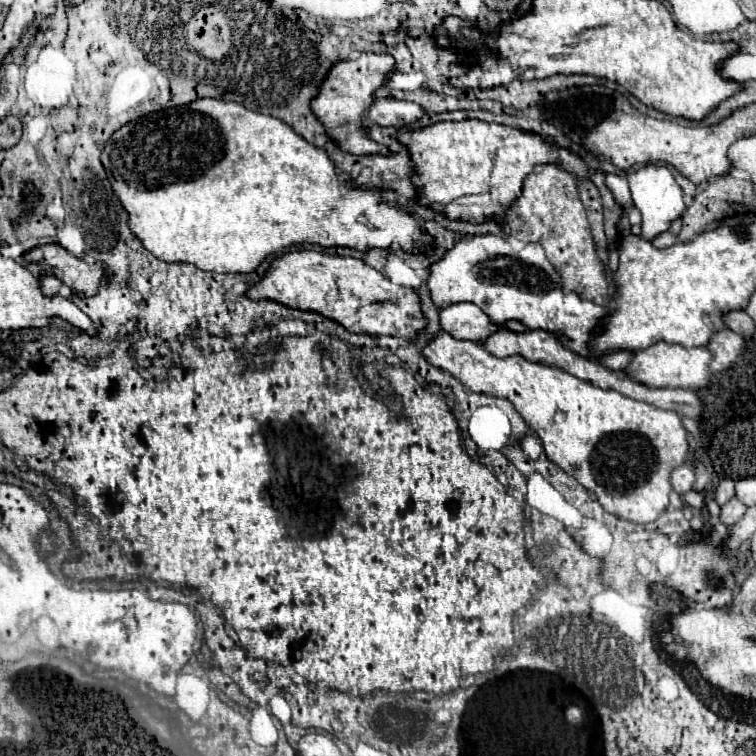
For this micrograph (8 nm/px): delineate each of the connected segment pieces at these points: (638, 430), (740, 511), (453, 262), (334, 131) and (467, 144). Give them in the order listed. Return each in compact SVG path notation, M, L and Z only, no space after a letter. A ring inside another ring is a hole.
M439 330L423 346L421 354L429 364L449 372L465 386L469 386L473 392L483 392L511 400L517 412L529 424L529 428L533 428L539 434L547 458L555 462L559 468L563 468L567 474L575 476L587 490L595 492L597 500L607 512L621 516L633 524L645 524L657 520L661 512L667 508L671 492L669 474L673 468L681 466L687 456L687 432L679 420L679 414L671 410L659 410L647 402L633 400L615 390L603 390L595 384L575 378L573 374L561 368L535 364L521 356L495 358L489 352L485 352L483 346L471 340L457 340L445 330Z
M731 498L727 504L723 504L723 506L721 506L719 520L721 520L723 524L731 526L731 524L735 524L735 522L745 514L745 510L747 510L747 508L745 508L737 498Z
M495 234L459 238L453 248L441 256L441 260L429 266L427 286L437 308L445 308L457 302L471 302L479 308L485 308L493 324L517 320L529 330L545 330L563 338L561 342L571 352L584 357L593 355L587 342L595 328L601 324L603 316L609 314L609 310L603 306L581 300L575 294L563 294L561 278L551 266L539 242L525 244L521 250L517 250L515 256L515 248L509 244L509 240ZM485 298L489 300L489 306L485 306Z
M363 52L357 60L335 62L327 72L327 78L319 84L319 94L311 100L311 110L323 124L327 136L345 152L351 154L389 154L389 150L367 138L367 130L361 124L365 110L375 100L373 92L383 86L389 72L395 68L395 60L389 54Z
M463 120L437 122L421 130L395 132L395 138L399 138L403 146L407 146L411 164L415 166L415 186L419 186L417 204L441 212L449 220L483 222L489 216L503 216L507 206L521 194L523 178L533 170L533 166L553 162L573 176L593 180L603 198L607 240L619 240L617 222L623 216L623 206L615 202L611 190L605 186L605 176L589 172L587 164L575 152L551 146L537 134L481 120Z

